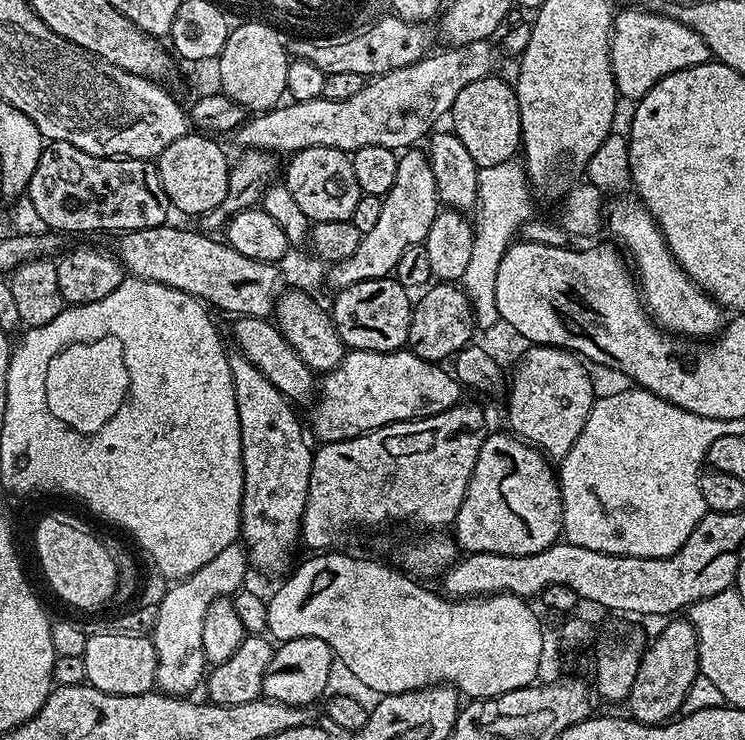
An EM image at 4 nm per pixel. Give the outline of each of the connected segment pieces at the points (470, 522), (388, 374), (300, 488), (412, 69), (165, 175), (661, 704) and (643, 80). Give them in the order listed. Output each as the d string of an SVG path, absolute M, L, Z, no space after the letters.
M504 430L494 433L493 436L492 433L485 435L484 441L482 442L482 450L478 450L478 462L474 462L474 474L470 474L470 486L466 490L466 498L462 498L462 506L456 515L454 539L457 545L468 554L474 552L493 552L494 554L502 554L503 556L529 556L530 554L538 554L542 550L549 548L552 544L557 543L562 536L563 522L560 482L553 465L549 463L544 453L539 452L532 445L527 444L525 440L520 440L517 436L511 435Z
M348 350L345 351L342 362L338 362L338 366L334 366L327 374L319 381L318 393L320 397L316 400L316 405L312 408L312 432L317 436L317 441L329 444L330 442L338 442L339 440L349 440L355 436L360 436L364 432L373 432L375 428L381 428L387 424L394 422L402 422L403 420L418 420L422 416L433 416L439 412L445 412L450 410L453 406L461 403L462 385L458 383L455 376L447 367L441 366L439 363L431 360L423 360L418 358L418 354L407 350L401 350L399 352L371 352L370 350Z
M238 350L228 352L228 361L242 438L244 485L239 539L253 569L280 578L293 567L292 555L302 544L300 527L306 510L314 452L304 441L300 420L292 409L295 407L280 393L278 386Z
M491 39L445 47L445 52L433 51L420 60L392 72L369 79L354 98L346 102L326 99L310 102L284 102L269 112L253 115L234 133L241 149L277 154L300 152L304 148L337 148L349 154L362 146L386 146L393 150L408 150L433 131L435 120L451 113L454 98L470 82L493 75L496 52Z
M189 134L170 142L166 150L155 161L156 169L166 190L168 203L173 209L185 212L188 216L200 216L213 212L226 198L230 160L220 149L219 139L208 134Z
M672 618L644 649L644 657L638 666L638 678L634 678L632 693L628 695L627 715L639 724L667 724L681 711L684 695L698 680L700 659L698 638L692 625L684 618Z
M639 6L615 13L612 22L612 73L616 90L629 102L640 100L662 78L690 66L707 64L710 53L702 34L694 34L690 26L682 26L663 12L650 12Z

